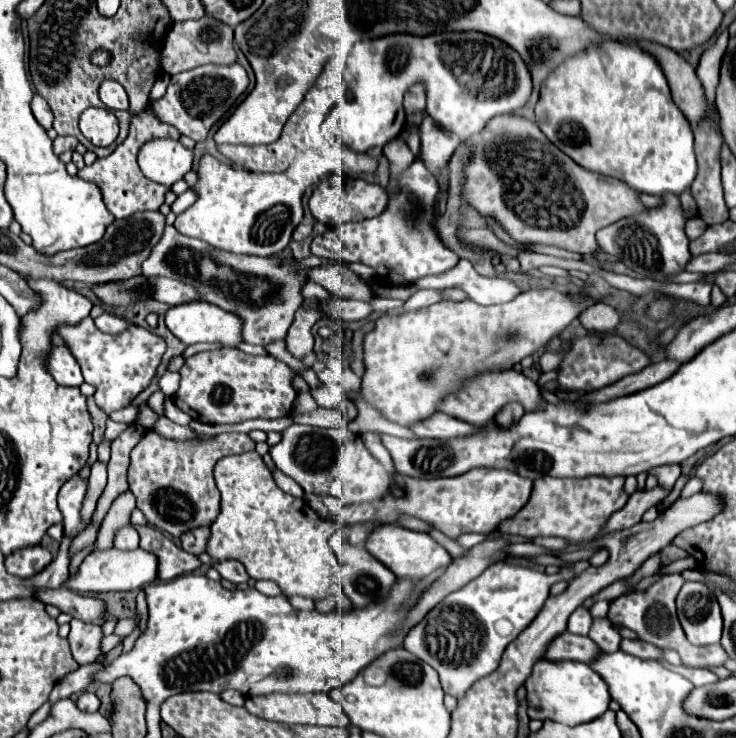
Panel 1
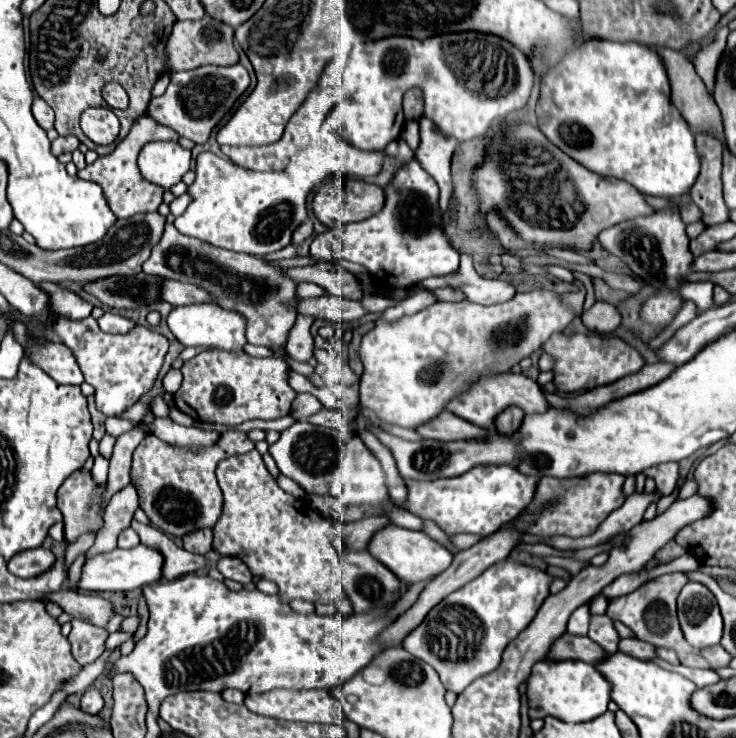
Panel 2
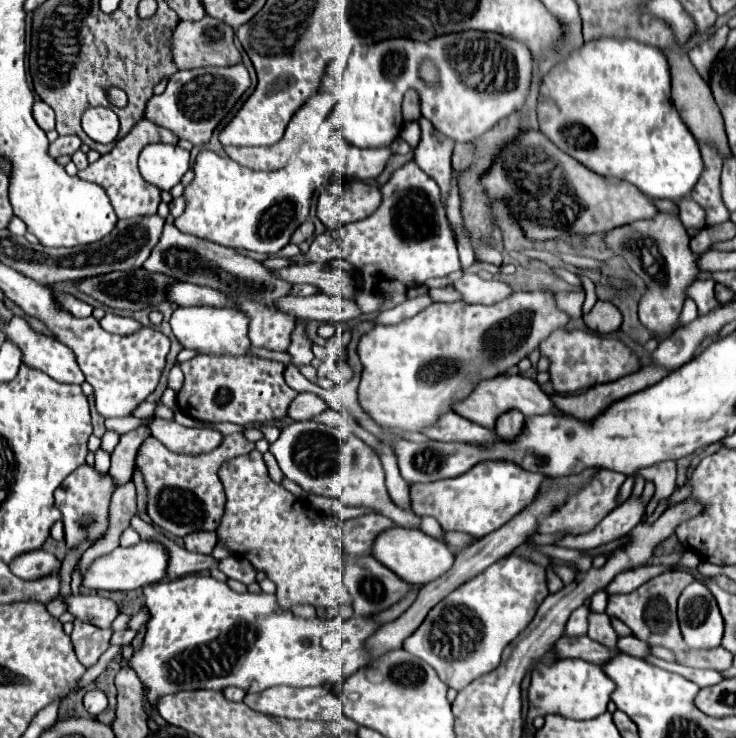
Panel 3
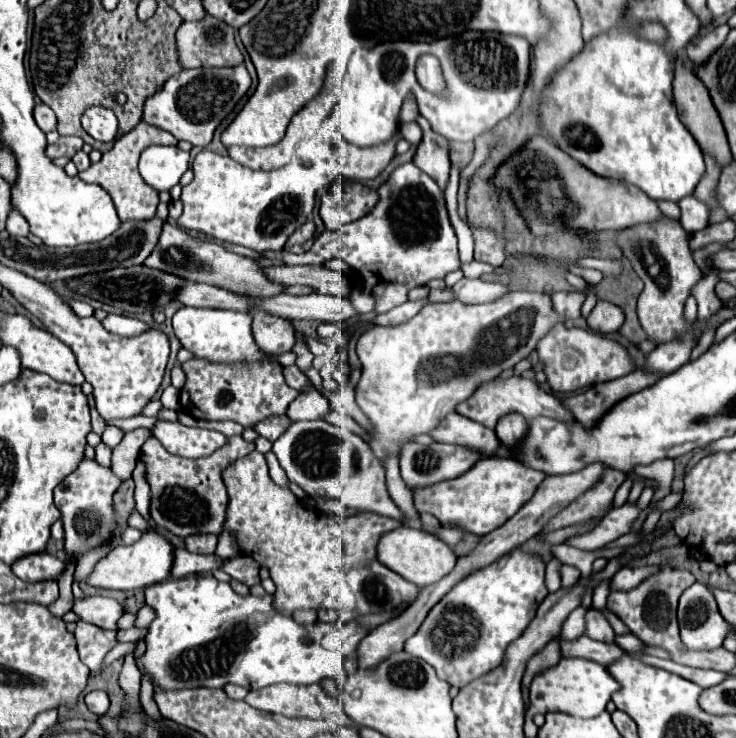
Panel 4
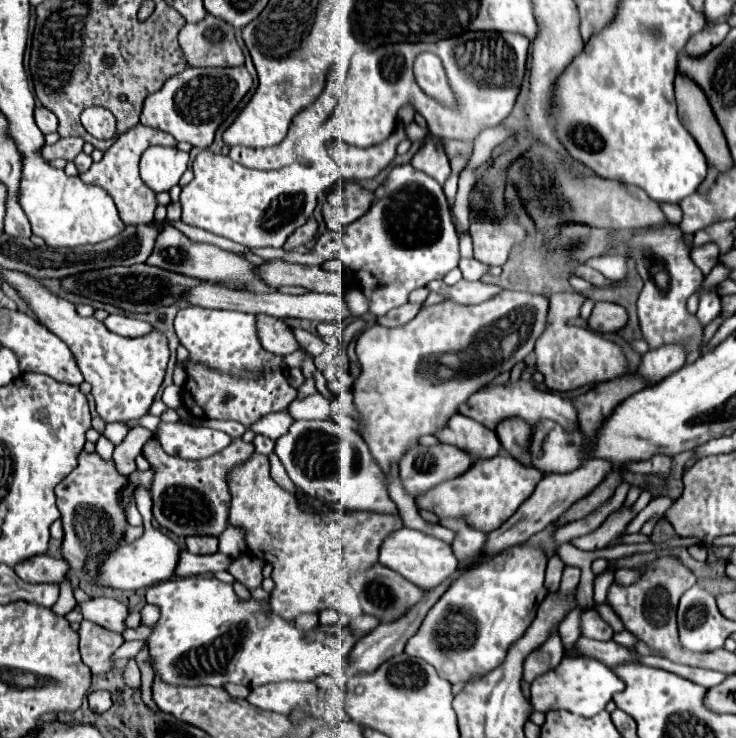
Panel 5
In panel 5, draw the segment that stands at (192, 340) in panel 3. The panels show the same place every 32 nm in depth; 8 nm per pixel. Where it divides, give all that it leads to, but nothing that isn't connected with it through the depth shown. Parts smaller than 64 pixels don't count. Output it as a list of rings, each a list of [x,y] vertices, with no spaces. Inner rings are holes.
[[[200,306],[182,308],[174,320],[176,334],[182,346],[190,352],[188,360],[180,362],[186,364],[204,364],[212,370],[224,372],[228,376],[242,376],[242,378],[256,378],[264,372],[284,372],[286,362],[284,356],[276,356],[260,344],[260,336],[256,332],[256,316],[234,312],[234,310],[210,310]]]

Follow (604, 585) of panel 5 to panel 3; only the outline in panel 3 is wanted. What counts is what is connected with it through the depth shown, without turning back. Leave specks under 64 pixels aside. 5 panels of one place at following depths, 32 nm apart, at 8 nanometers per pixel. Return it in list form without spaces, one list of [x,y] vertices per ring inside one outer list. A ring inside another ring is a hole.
[[[600,588],[600,590],[592,596],[590,610],[594,610],[594,612],[604,612],[604,610],[606,610],[606,600],[608,600],[608,594],[606,594],[604,588]]]

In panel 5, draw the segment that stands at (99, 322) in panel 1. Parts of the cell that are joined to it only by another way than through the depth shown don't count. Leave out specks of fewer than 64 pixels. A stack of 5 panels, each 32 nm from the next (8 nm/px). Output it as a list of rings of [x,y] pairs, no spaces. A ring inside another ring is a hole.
[[[110,314],[104,320],[104,324],[106,324],[108,330],[112,330],[114,334],[120,334],[120,336],[144,336],[146,332],[154,330],[154,326],[150,322],[130,318],[130,316],[124,316],[124,314]]]

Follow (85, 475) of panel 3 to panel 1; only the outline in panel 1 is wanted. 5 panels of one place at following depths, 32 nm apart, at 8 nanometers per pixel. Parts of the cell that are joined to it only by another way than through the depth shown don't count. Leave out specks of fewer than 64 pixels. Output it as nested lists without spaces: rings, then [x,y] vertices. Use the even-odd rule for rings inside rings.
[[[80,474],[72,476],[72,480],[68,480],[58,492],[58,508],[64,516],[64,532],[68,532],[68,536],[72,538],[92,524],[92,520],[88,524],[80,524],[80,508],[84,506],[86,494],[88,494],[88,480],[80,478]]]

